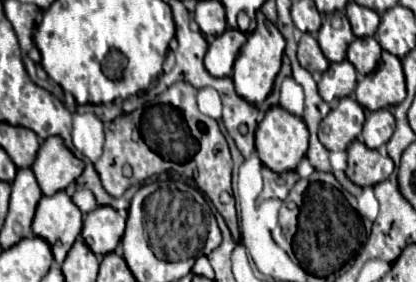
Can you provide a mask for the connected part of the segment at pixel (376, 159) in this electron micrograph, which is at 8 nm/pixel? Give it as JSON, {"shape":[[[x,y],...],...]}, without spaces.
{"shape":[[[355,140],[347,148],[347,178],[357,186],[375,186],[393,172],[393,160],[379,150],[369,150],[363,142]]]}

